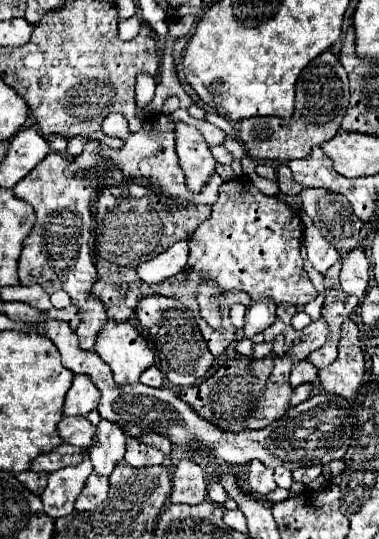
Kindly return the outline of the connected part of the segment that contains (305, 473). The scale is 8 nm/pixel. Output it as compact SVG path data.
M313 465L313 467L299 467L293 471L293 479L303 483L303 485L309 485L311 481L315 481L319 475L321 475L323 467L321 465Z

